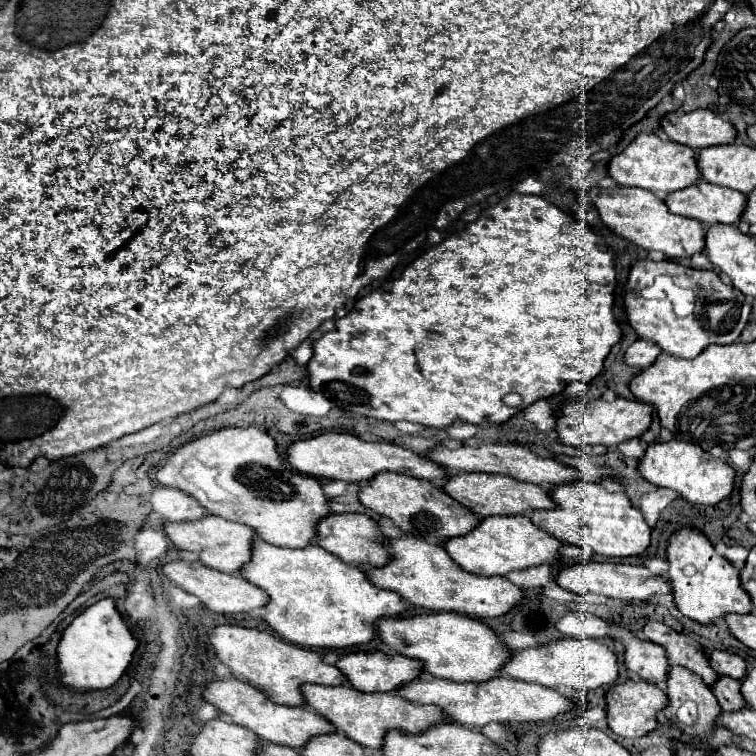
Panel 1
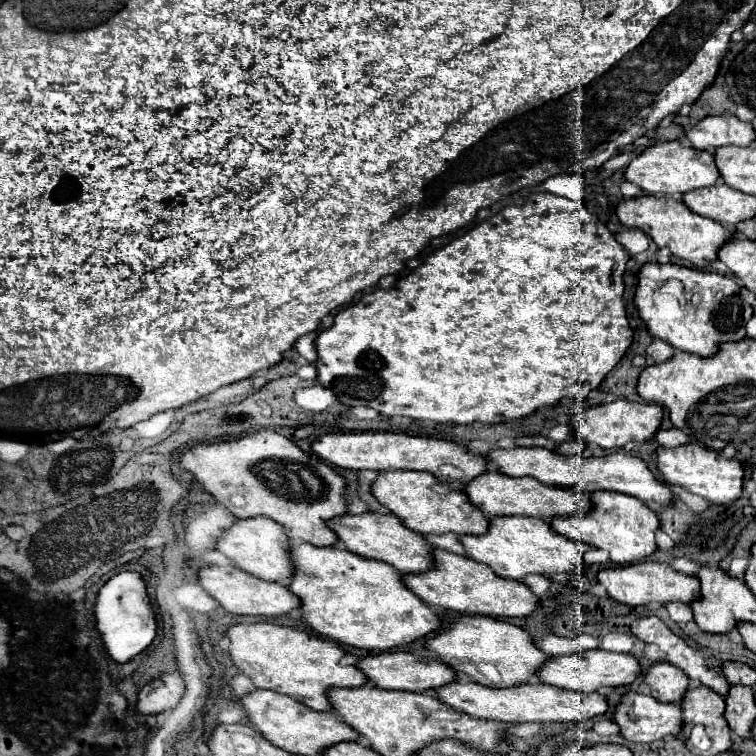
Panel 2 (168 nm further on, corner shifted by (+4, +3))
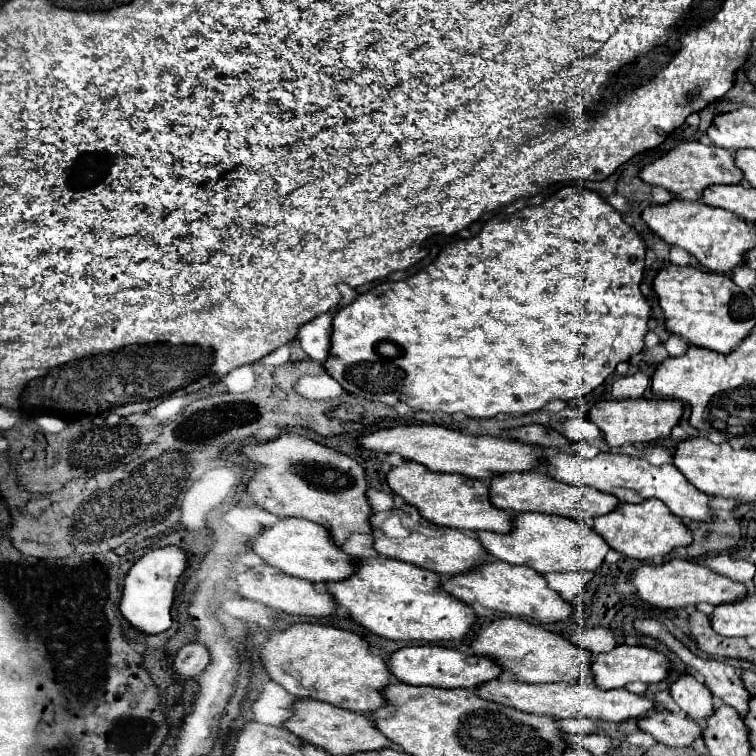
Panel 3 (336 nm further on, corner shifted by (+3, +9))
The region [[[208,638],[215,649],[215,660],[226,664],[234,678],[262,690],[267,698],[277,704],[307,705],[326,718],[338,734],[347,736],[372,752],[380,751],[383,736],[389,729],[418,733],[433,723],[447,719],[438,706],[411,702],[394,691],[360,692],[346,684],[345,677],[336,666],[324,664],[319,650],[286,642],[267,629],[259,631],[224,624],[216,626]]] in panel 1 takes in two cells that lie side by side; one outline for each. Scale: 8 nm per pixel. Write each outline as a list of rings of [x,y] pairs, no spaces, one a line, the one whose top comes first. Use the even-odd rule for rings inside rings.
[[[224,624],[214,628],[208,636],[215,649],[214,658],[226,664],[234,678],[262,690],[267,698],[285,706],[302,706],[304,699],[300,687],[305,683],[340,686],[345,677],[334,665],[324,664],[319,650],[296,646],[282,640],[267,629],[259,631],[241,625]]]
[[[305,683],[300,687],[304,705],[326,718],[338,734],[347,736],[363,748],[379,752],[383,736],[389,729],[406,730],[418,733],[426,730],[433,723],[446,720],[444,712],[435,705],[418,704],[390,692],[360,692],[344,683],[340,686],[325,686]]]

